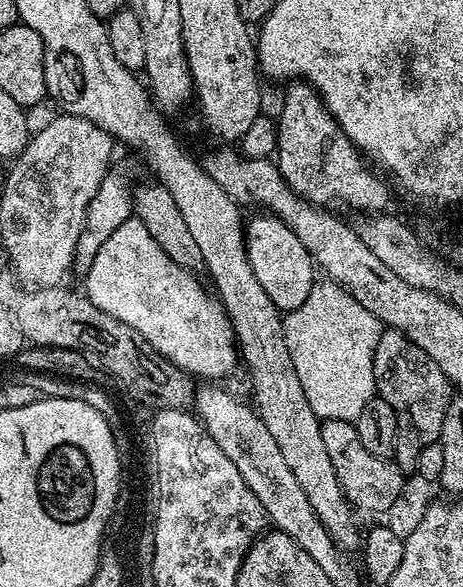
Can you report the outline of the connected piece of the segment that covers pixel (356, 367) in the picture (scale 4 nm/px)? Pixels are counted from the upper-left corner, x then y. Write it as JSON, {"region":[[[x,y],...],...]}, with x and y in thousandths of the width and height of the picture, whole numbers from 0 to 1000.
{"region":[[[678,479],[663,511],[613,537],[620,600],[629,600],[629,620],[637,620],[646,654],[654,654],[654,675],[663,675],[663,688],[685,704],[685,710],[769,721],[775,702],[784,702],[790,688],[814,671],[806,615],[827,557],[816,542],[793,532],[793,525],[784,525],[784,518],[775,518],[775,511],[767,511],[730,480],[700,479]]]}

